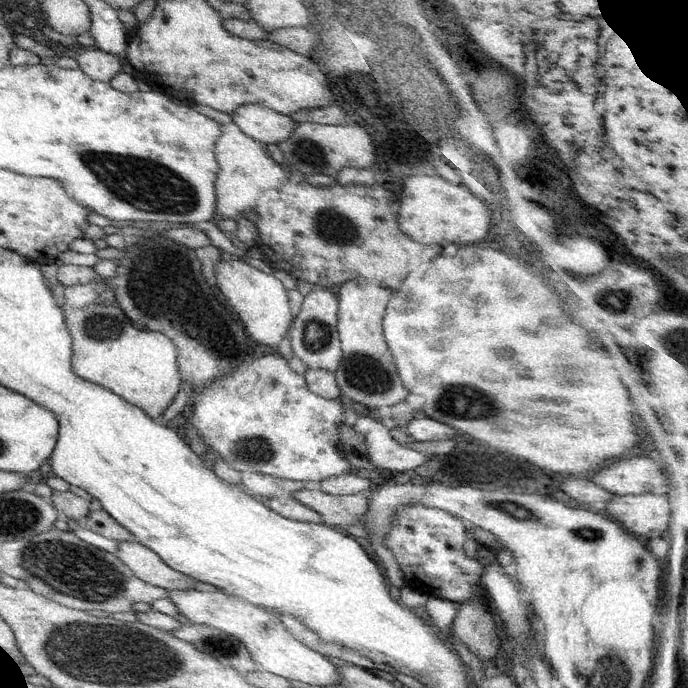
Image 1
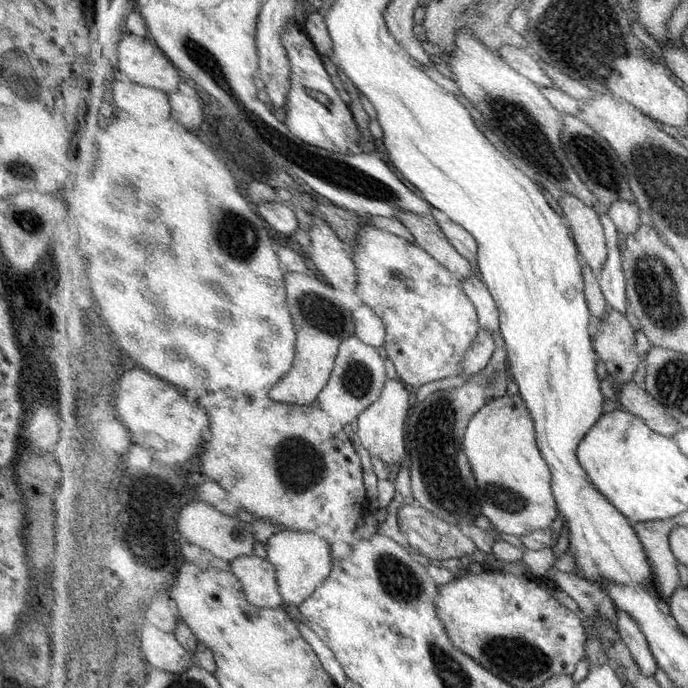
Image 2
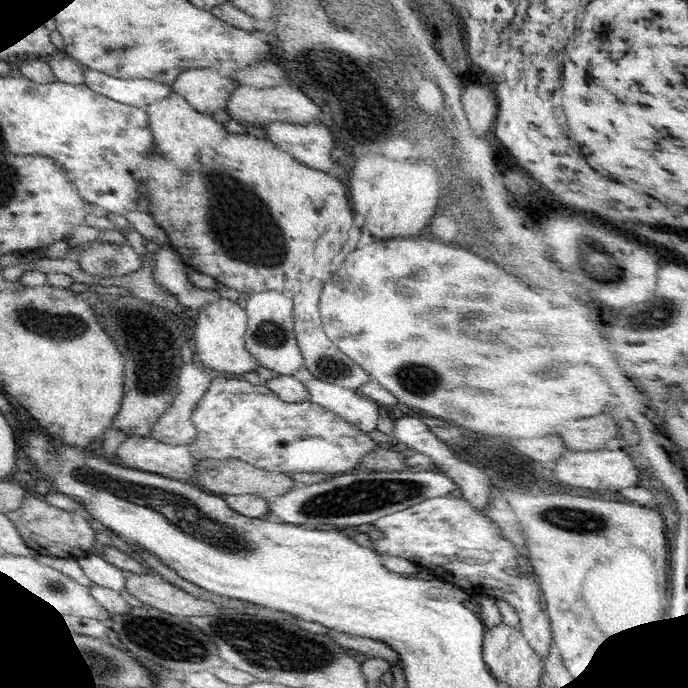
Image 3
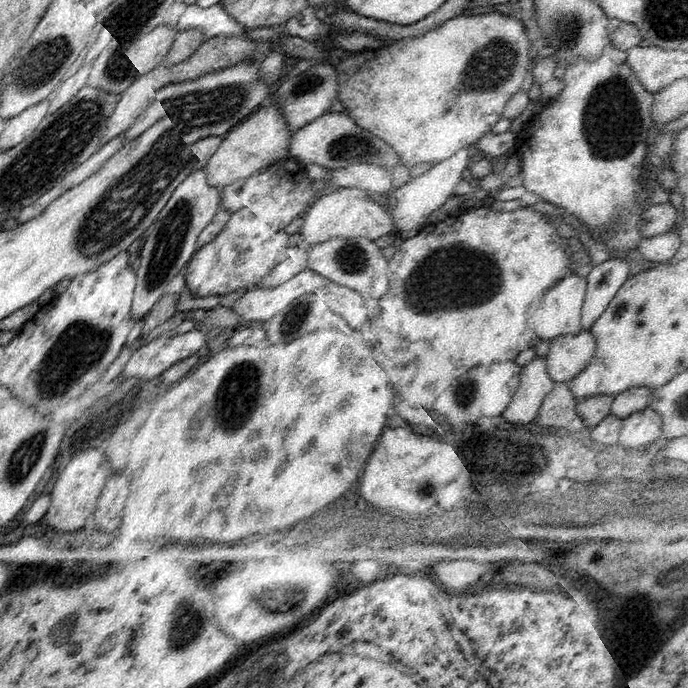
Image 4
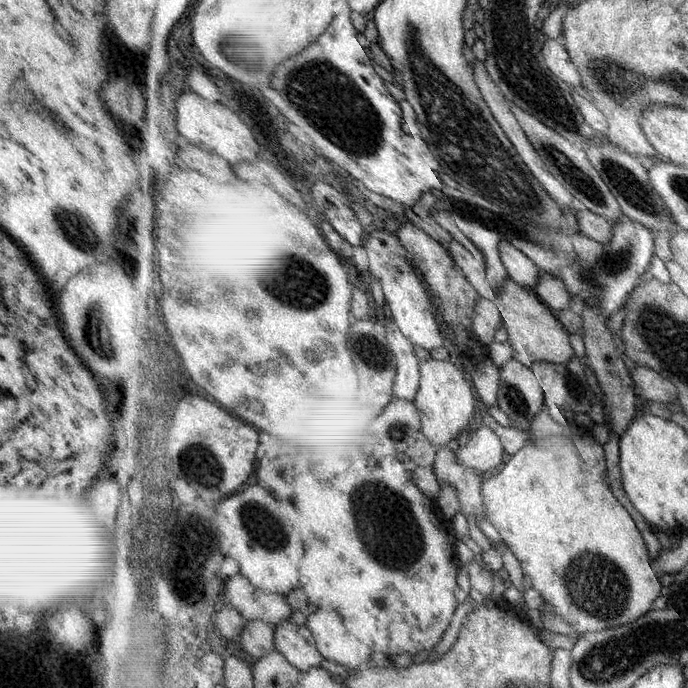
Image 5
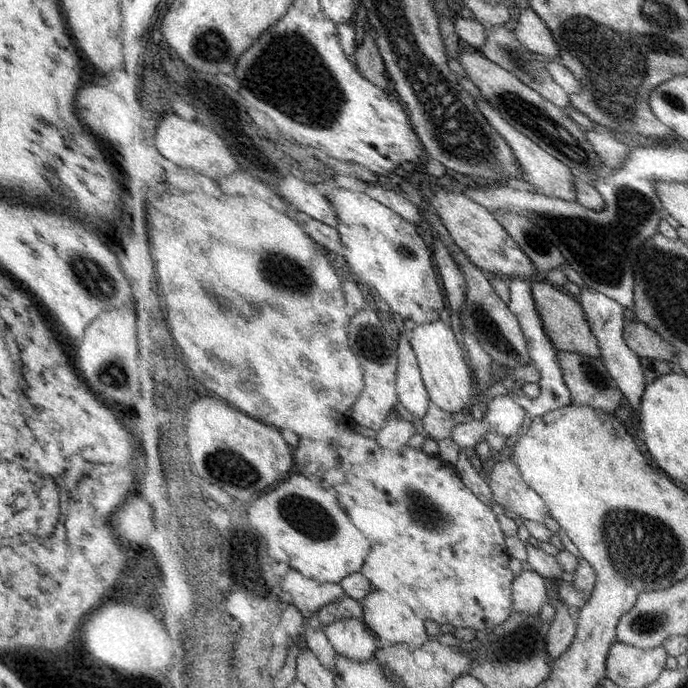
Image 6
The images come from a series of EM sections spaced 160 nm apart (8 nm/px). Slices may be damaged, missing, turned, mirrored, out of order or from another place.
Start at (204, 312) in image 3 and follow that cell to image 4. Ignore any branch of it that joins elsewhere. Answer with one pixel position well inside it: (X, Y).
(349, 211)

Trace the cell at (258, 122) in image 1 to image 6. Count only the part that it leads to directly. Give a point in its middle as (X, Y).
(355, 639)

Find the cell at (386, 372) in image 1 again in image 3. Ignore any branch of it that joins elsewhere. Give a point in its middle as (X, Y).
(322, 361)

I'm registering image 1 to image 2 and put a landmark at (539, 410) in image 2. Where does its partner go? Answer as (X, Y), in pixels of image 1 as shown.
(116, 428)

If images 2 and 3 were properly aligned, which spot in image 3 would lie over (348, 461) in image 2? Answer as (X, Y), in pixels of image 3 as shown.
(235, 263)

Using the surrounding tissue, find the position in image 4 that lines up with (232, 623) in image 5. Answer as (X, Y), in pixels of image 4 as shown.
(564, 416)

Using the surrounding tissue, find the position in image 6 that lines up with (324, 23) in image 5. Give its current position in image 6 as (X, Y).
(296, 14)

